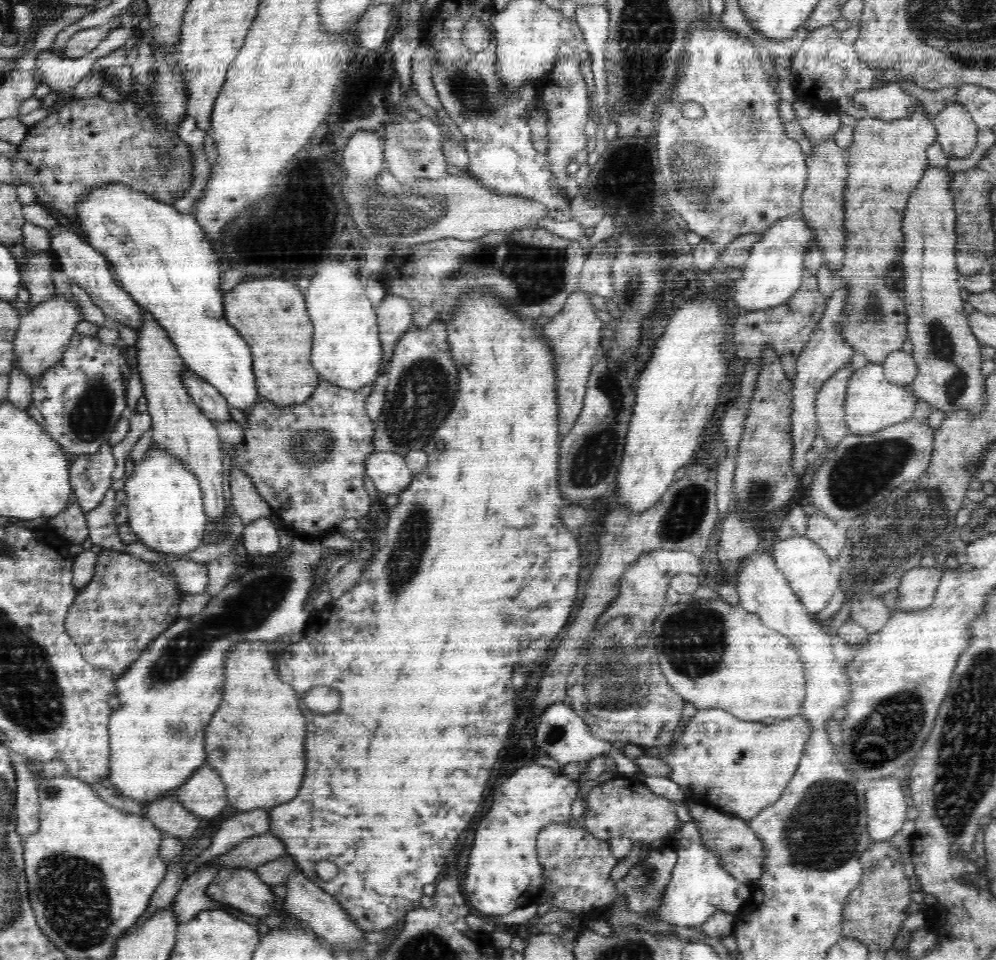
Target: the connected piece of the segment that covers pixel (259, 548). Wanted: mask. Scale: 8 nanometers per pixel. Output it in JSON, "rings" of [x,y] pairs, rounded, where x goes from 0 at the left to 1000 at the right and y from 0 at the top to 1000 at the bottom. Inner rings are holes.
{"rings":[[[261,540],[245,548],[244,569],[253,579],[271,579],[282,573],[281,547],[276,540]]]}

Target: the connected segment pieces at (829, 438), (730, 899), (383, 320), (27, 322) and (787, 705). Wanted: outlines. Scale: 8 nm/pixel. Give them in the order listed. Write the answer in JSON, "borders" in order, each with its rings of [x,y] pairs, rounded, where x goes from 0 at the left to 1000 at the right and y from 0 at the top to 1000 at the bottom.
{"borders":[[[[856,378],[844,383],[827,398],[819,413],[821,452],[826,454],[831,469],[838,468],[840,463],[854,451],[848,439],[847,420],[851,396],[857,386]]],[[[698,854],[685,857],[681,867],[681,874],[677,877],[681,891],[680,900],[671,923],[665,930],[664,941],[660,946],[661,958],[691,966],[703,965],[721,949],[738,952],[747,939],[741,934],[741,924],[744,920],[727,907],[720,890],[704,876]]],[[[388,305],[377,324],[385,363],[385,381],[389,383],[402,350],[413,341],[414,320],[407,310]]],[[[54,308],[44,316],[29,321],[21,328],[19,341],[13,356],[15,381],[28,392],[40,392],[48,383],[62,375],[71,352],[76,348],[76,339],[82,335],[81,320],[78,314],[69,313],[65,308]]],[[[696,624],[691,629],[671,629],[657,648],[659,681],[670,711],[702,740],[725,739],[748,752],[778,751],[804,744],[808,704],[800,675],[793,666],[765,650],[759,640],[726,625]]]]}

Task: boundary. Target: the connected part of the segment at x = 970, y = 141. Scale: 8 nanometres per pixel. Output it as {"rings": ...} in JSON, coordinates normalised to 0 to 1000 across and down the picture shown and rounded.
{"rings":[[[963,107],[950,110],[937,124],[940,149],[953,165],[972,165],[981,150],[983,133],[972,115]]]}

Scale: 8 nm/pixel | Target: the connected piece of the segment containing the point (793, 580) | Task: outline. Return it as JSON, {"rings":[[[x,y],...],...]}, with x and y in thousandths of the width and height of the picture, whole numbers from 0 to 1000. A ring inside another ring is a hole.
{"rings":[[[807,557],[779,563],[775,576],[779,591],[787,597],[787,601],[791,603],[793,611],[808,635],[815,642],[825,638],[833,629],[840,614],[843,613],[842,603],[833,596],[833,590],[836,585],[829,574]]]}

